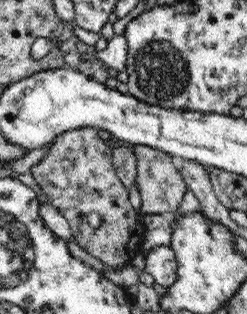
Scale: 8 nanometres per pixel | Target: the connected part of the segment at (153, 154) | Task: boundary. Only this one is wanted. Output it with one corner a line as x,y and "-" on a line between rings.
134,145
137,160
138,189
141,197
141,214
166,214
172,216
182,209
183,195
188,187
168,153
148,145

